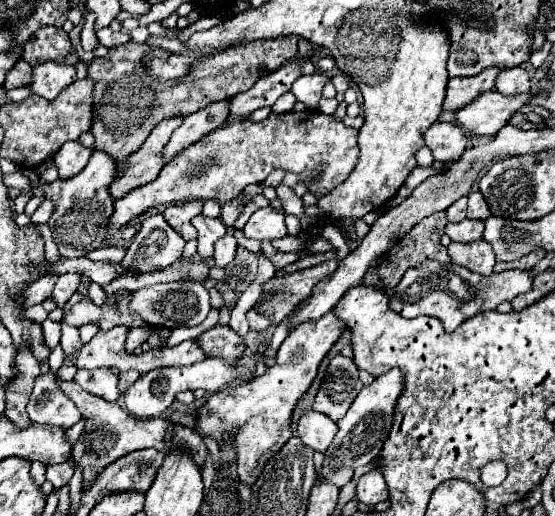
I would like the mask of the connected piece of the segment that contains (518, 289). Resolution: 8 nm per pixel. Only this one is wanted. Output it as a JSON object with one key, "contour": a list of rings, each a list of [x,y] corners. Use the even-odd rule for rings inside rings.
{"contour":[[[427,260],[421,266],[409,268],[401,282],[397,284],[389,308],[393,312],[401,314],[403,318],[415,318],[415,316],[433,316],[439,318],[445,326],[445,332],[453,332],[461,322],[471,318],[477,312],[495,310],[501,302],[511,302],[517,294],[529,292],[533,288],[533,274],[531,270],[507,270],[501,274],[491,276],[477,276],[469,272],[467,268],[457,268],[455,264],[439,264],[433,260]],[[449,280],[459,280],[459,296],[451,292]]]}

